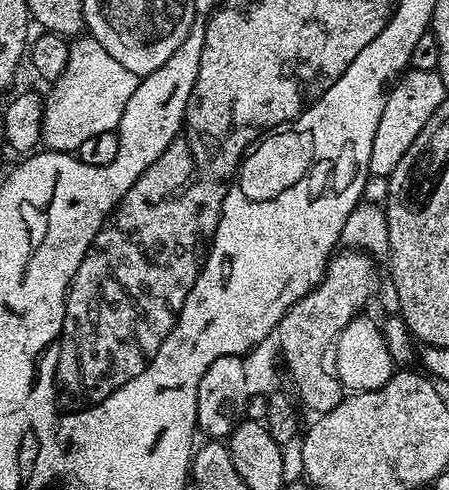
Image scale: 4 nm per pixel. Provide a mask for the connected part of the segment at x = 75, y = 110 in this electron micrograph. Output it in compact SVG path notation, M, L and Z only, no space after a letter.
M91 36L77 37L69 50L68 64L64 74L49 87L48 96L45 95L42 114L41 141L49 151L64 152L67 154L76 152L81 144L88 138L97 136L101 132L113 132L117 129L120 118L123 117L124 107L135 93L139 77L125 69L116 61L98 42Z

